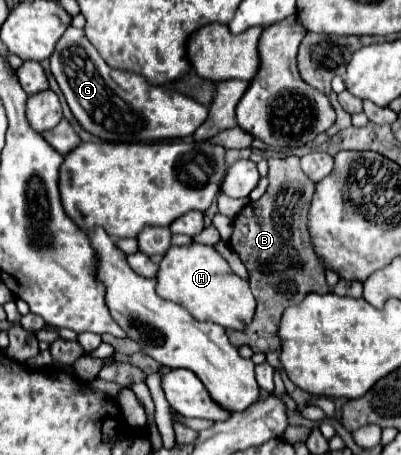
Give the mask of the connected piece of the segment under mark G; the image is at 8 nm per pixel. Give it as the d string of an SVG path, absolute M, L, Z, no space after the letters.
M68 26L58 40L50 56L50 70L80 126L106 142L186 138L192 136L208 116L208 106L170 86L150 86L142 76L110 68L86 38L84 30L74 26Z

